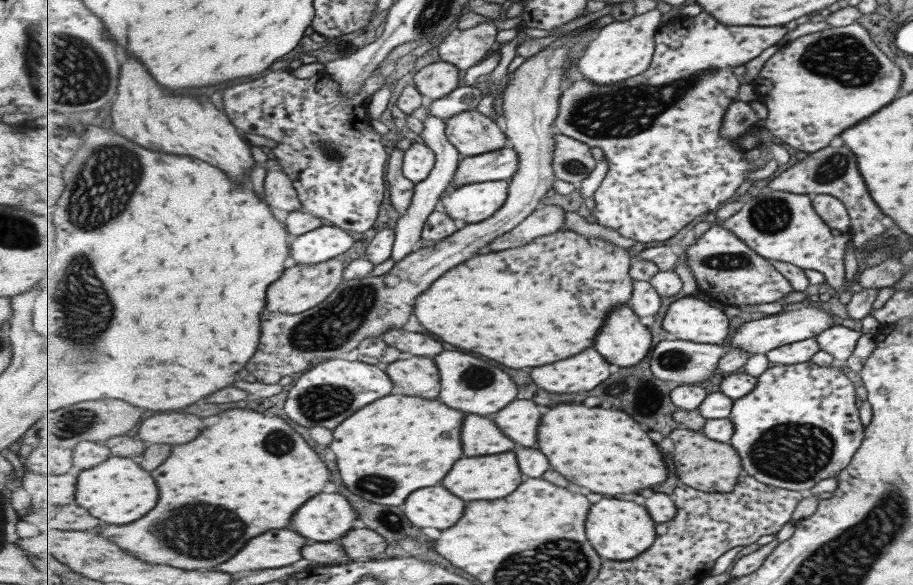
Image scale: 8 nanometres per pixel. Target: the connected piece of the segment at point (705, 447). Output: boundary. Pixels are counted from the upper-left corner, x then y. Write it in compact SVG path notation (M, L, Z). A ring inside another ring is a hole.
M677 429L671 438L675 440L675 466L685 485L712 493L733 492L740 476L745 472L740 452L729 442L709 438L703 430Z

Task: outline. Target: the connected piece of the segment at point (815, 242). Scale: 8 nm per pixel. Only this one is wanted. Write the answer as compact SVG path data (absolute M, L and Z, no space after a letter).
M763 190L751 197L739 212L727 220L718 221L717 216L711 212L703 221L709 222L711 226L723 225L737 233L741 240L765 258L795 264L803 270L821 272L830 290L835 290L843 282L843 256L850 234L847 232L833 236L829 228L823 226L821 217L812 208L811 197L806 194Z

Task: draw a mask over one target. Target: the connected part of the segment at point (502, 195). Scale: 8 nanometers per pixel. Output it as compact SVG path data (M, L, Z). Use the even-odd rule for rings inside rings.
M507 180L469 183L457 187L441 200L451 218L462 224L480 223L496 215L506 204L509 186Z

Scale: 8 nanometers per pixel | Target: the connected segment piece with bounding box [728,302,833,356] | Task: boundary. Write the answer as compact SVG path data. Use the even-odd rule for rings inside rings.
M815 302L813 307L807 305L805 308L791 309L785 313L780 312L745 322L745 324L736 328L736 331L733 331L733 338L728 342L728 345L731 345L729 349L741 348L747 350L751 353L751 356L759 353L767 354L781 346L814 338L815 334L829 328L831 324L833 324L831 312L827 313L823 308L819 308L818 303Z

